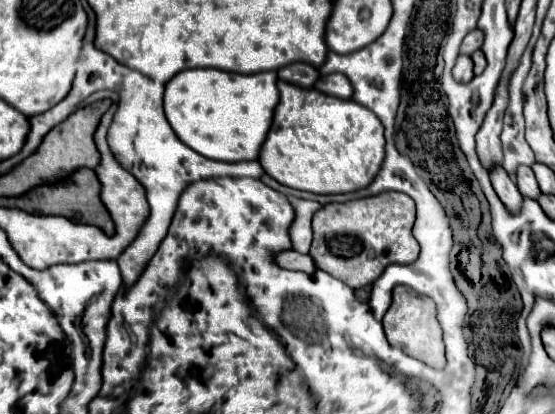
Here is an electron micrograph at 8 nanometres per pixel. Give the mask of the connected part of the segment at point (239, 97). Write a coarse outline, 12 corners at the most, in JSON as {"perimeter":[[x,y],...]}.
{"perimeter":[[185,69],[165,85],[177,137],[253,161],[277,73]]}

